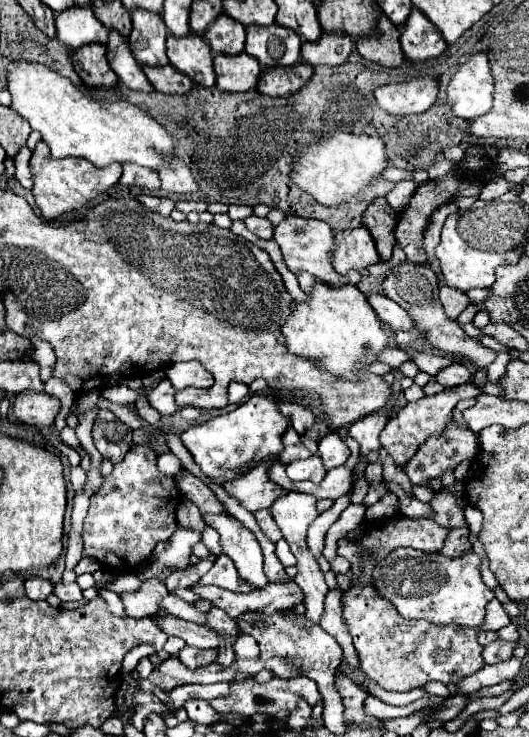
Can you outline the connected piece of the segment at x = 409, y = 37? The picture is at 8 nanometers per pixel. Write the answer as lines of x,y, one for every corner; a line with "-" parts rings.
412,9
406,25
400,31
400,45
404,55
410,61
424,63
428,59
436,59
446,51
446,43
436,27
426,19
424,13
418,9

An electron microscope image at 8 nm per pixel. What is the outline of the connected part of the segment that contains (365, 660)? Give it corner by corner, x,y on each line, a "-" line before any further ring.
372,585
350,587
344,593
344,619
354,639
354,647
356,647
362,671
386,691
410,691
440,679
444,685
448,685
448,681
460,683
460,679
466,679
468,675
484,667
484,659
482,659
484,647
478,643
478,633
480,633
478,629
456,627
456,625
436,627
434,623
428,623
428,621
408,621
402,615
398,615
396,607
392,607
388,599
380,597
380,593
376,593

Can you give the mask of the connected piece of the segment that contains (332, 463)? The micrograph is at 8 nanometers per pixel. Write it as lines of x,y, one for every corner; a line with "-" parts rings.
332,431
332,433
328,433
328,437
320,439
318,451
320,451
320,457
322,457
326,469
344,465
350,455
350,449
346,447
346,443
342,441
342,437
336,431

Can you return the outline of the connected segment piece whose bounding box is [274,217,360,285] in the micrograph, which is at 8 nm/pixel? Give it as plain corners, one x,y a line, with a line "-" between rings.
286,217
276,229
274,229
274,241
280,245
282,259
286,267
300,275
302,271
318,277
320,281
328,285
356,285
360,281
360,273
348,273
338,275
332,267
330,255
332,255
332,229
318,219
302,219
302,217

